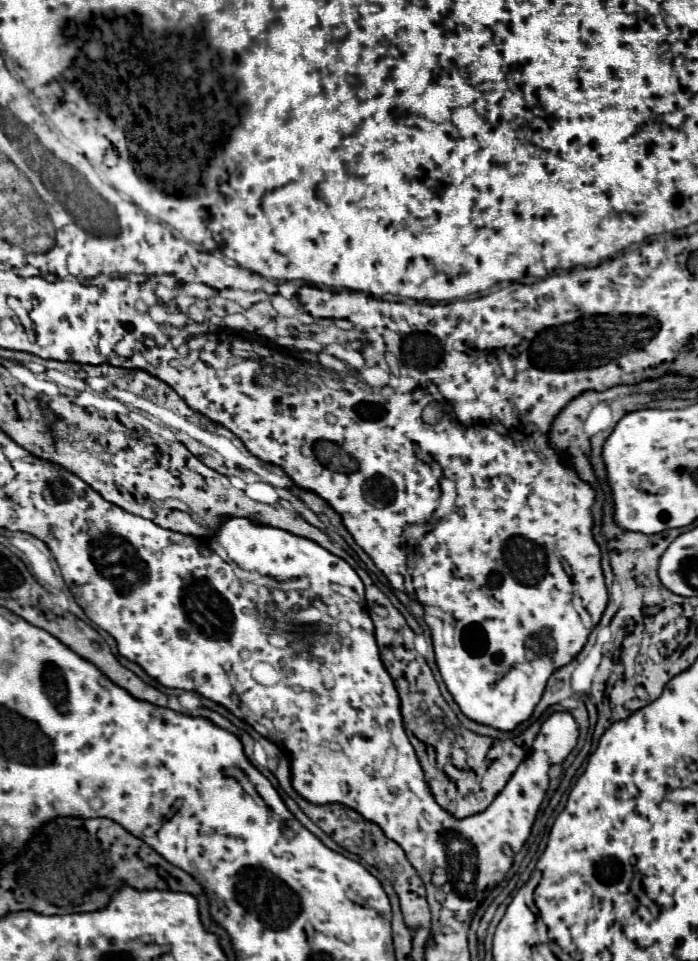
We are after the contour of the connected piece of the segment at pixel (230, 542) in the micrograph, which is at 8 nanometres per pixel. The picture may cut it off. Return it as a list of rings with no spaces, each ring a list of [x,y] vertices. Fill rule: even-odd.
[[[222,518],[222,524],[216,530],[216,534],[210,538],[208,546],[210,548],[218,548],[218,546],[226,548],[230,560],[234,560],[240,568],[258,570],[260,574],[274,578],[274,580],[292,580],[292,578],[302,578],[302,576],[324,578],[328,582],[350,586],[356,590],[356,594],[360,598],[364,598],[364,584],[346,560],[334,556],[320,544],[316,544],[308,538],[290,534],[286,530],[256,524],[250,518]],[[244,556],[246,556],[246,564],[244,564]]]

